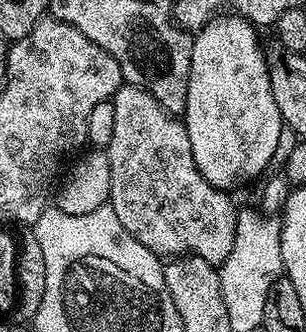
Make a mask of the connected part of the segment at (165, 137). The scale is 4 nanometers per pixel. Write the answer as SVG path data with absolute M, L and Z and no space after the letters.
M124 83L114 93L111 101L115 114L115 130L112 131L112 140L106 147L110 171L108 204L113 207L117 219L127 228L129 234L132 235L134 239L138 239L140 243L144 244L144 246L148 247L159 257L189 255L202 257L212 266L221 266L221 264L230 257L230 249L232 249L232 243L235 241L235 223L237 221L238 209L234 207L229 198L231 196L225 190L216 188L200 175L199 168L196 167L195 160L192 159L192 147L188 140L185 124L177 116L165 112L156 98L147 92L146 89L142 89L138 85L128 85Z

